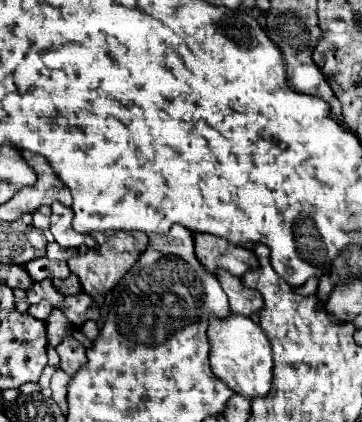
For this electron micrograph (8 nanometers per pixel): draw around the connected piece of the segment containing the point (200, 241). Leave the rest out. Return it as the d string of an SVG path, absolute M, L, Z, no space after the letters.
M194 236L196 256L202 260L208 272L216 274L218 268L228 270L230 274L242 276L248 270L258 268L258 258L252 250L234 248L232 242L222 240L220 236Z

